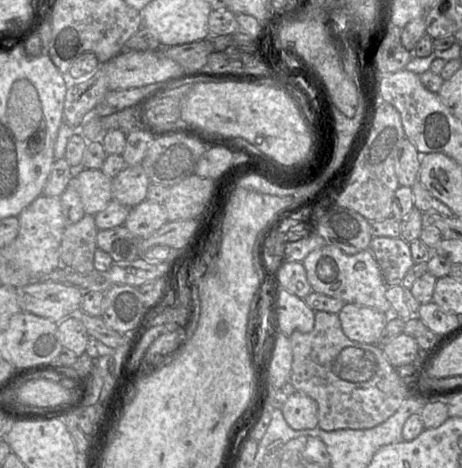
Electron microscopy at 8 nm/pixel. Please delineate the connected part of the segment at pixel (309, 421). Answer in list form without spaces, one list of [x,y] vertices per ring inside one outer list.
[[[296,391],[289,395],[281,410],[285,421],[294,430],[318,427],[317,403],[304,393]]]

